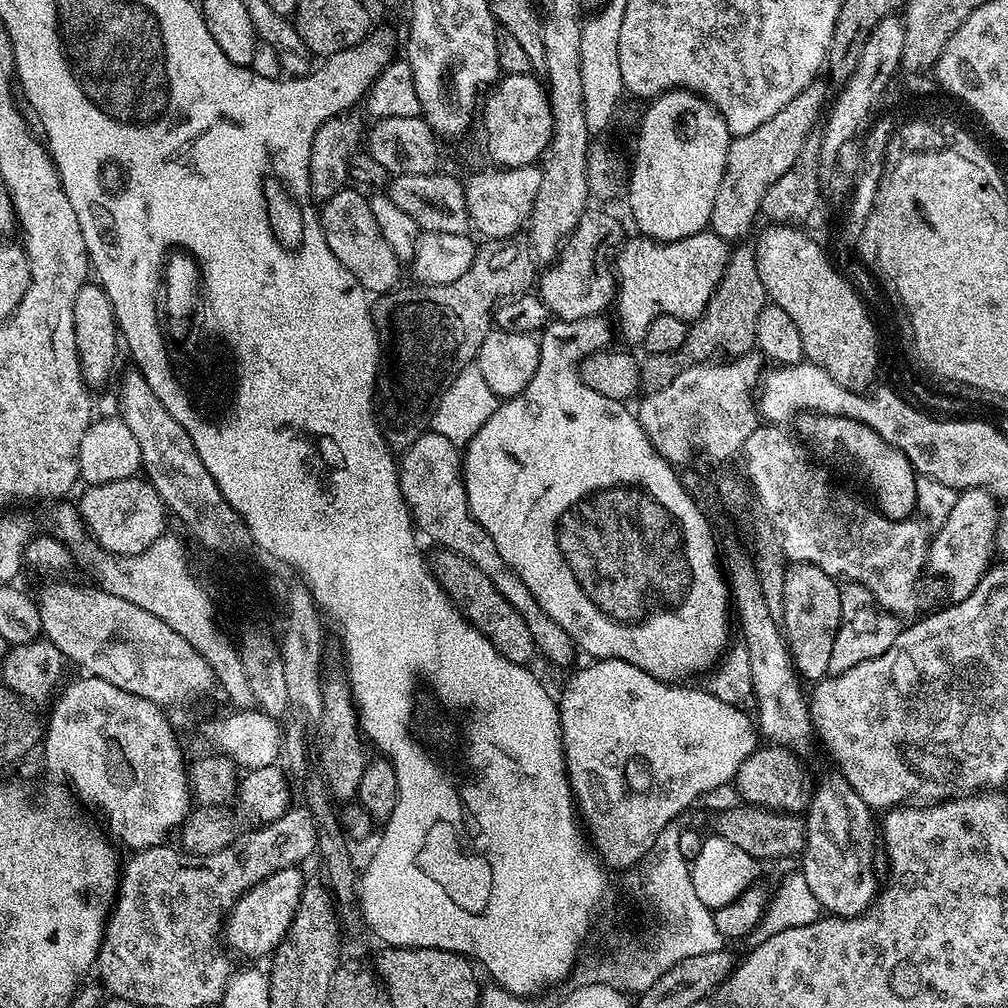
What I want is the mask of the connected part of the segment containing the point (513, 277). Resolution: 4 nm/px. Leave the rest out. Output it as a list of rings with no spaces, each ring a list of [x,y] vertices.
[[[489,239],[479,245],[470,270],[466,270],[462,278],[449,284],[411,286],[405,292],[393,290],[381,295],[377,299],[380,301],[372,304],[372,321],[386,357],[386,371],[378,388],[378,419],[380,429],[384,431],[384,437],[392,449],[409,448],[422,433],[429,431],[443,392],[458,378],[462,369],[469,367],[479,357],[482,342],[493,331],[493,312],[497,305],[509,297],[527,293],[537,280],[537,261],[531,247],[523,239]]]

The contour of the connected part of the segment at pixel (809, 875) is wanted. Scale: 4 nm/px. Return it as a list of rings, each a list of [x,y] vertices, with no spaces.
[[[839,774],[822,781],[817,788],[815,785],[811,793],[804,820],[806,842],[802,873],[825,913],[841,918],[861,916],[878,895],[878,868],[872,850],[872,816],[873,809],[858,798],[850,782]]]

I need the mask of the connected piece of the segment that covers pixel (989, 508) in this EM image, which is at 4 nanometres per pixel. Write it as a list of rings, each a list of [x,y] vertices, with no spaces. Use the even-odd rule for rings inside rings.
[[[966,488],[957,495],[950,518],[935,529],[928,546],[926,568],[929,573],[933,572],[944,579],[949,601],[955,602],[969,596],[993,563],[999,513],[997,497],[991,492],[985,488]]]

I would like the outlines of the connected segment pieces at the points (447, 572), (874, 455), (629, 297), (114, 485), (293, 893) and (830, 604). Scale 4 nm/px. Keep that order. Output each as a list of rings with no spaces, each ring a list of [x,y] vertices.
[[[447,550],[437,551],[436,561],[431,561],[430,567],[440,583],[440,589],[445,592],[453,604],[460,609],[460,613],[465,616],[469,622],[480,631],[490,642],[498,649],[510,662],[515,664],[527,665],[531,656],[537,655],[536,643],[534,638],[530,638],[530,629],[526,622],[522,622],[522,614],[498,594],[494,582],[474,566],[466,558]]]
[[[801,412],[795,421],[794,432],[817,461],[825,460],[836,468],[845,468],[857,476],[872,491],[871,499],[880,513],[892,519],[907,519],[916,512],[916,472],[912,463],[890,442],[886,442],[870,426],[845,416],[821,412]]]
[[[711,230],[667,242],[657,242],[639,234],[633,236],[633,240],[632,237],[625,239],[614,257],[618,289],[614,308],[620,311],[625,342],[639,345],[654,318],[695,318],[703,314],[718,282],[724,277],[730,244]]]
[[[131,476],[118,482],[94,484],[83,489],[78,499],[80,516],[84,527],[92,539],[116,556],[142,554],[162,535],[165,535],[164,516],[166,507],[162,497],[147,479]]]
[[[299,867],[283,868],[274,874],[270,874],[262,882],[258,882],[246,894],[242,894],[236,900],[236,905],[232,907],[222,925],[222,940],[229,949],[233,948],[240,956],[245,956],[248,962],[256,962],[259,956],[271,957],[280,941],[288,934],[288,928],[292,924],[294,914],[300,908],[300,895],[304,889],[305,873],[300,873]]]
[[[793,563],[785,574],[785,620],[782,631],[792,653],[792,662],[805,681],[819,682],[829,675],[830,653],[834,650],[834,638],[840,625],[840,590],[841,585],[833,577],[827,576],[813,564]]]

